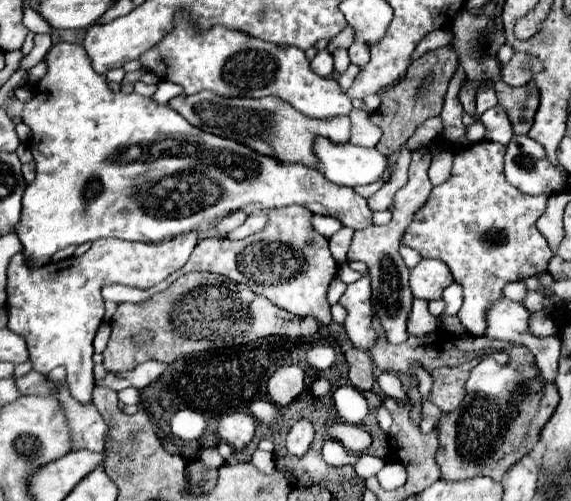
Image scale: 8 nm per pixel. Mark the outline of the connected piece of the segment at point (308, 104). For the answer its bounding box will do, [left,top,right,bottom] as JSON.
[139,19,351,119]

